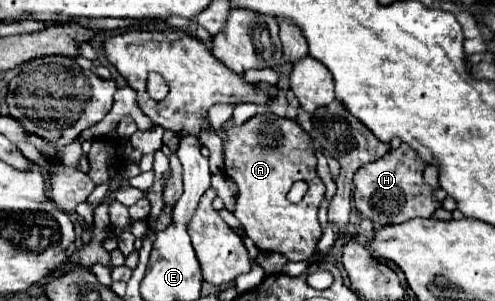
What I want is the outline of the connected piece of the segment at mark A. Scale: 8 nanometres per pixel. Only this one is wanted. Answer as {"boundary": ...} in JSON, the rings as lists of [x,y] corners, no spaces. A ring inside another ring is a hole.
{"boundary":[[[263,114],[249,118],[241,126],[229,120],[227,128],[221,128],[227,136],[223,142],[223,170],[239,188],[233,214],[245,228],[245,234],[261,252],[279,252],[291,262],[299,262],[307,260],[315,252],[315,246],[321,238],[317,210],[325,196],[325,184],[315,174],[317,148],[311,136],[295,120],[283,124],[291,126],[291,134],[281,130],[281,122],[277,122],[277,118]],[[295,180],[305,180],[309,184],[309,190],[299,204],[287,200],[287,192]]]}

